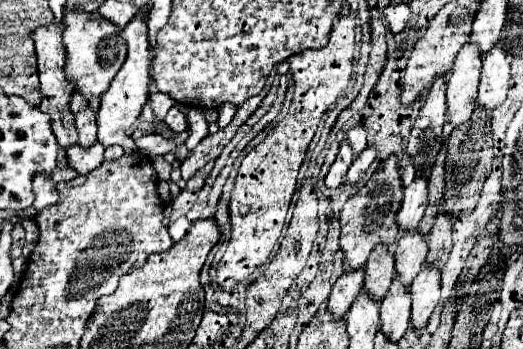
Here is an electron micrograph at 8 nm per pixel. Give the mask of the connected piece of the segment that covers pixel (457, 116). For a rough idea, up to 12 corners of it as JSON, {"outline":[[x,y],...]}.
{"outline":[[458,51],[446,75],[448,123],[460,127],[476,107],[480,51]]}

